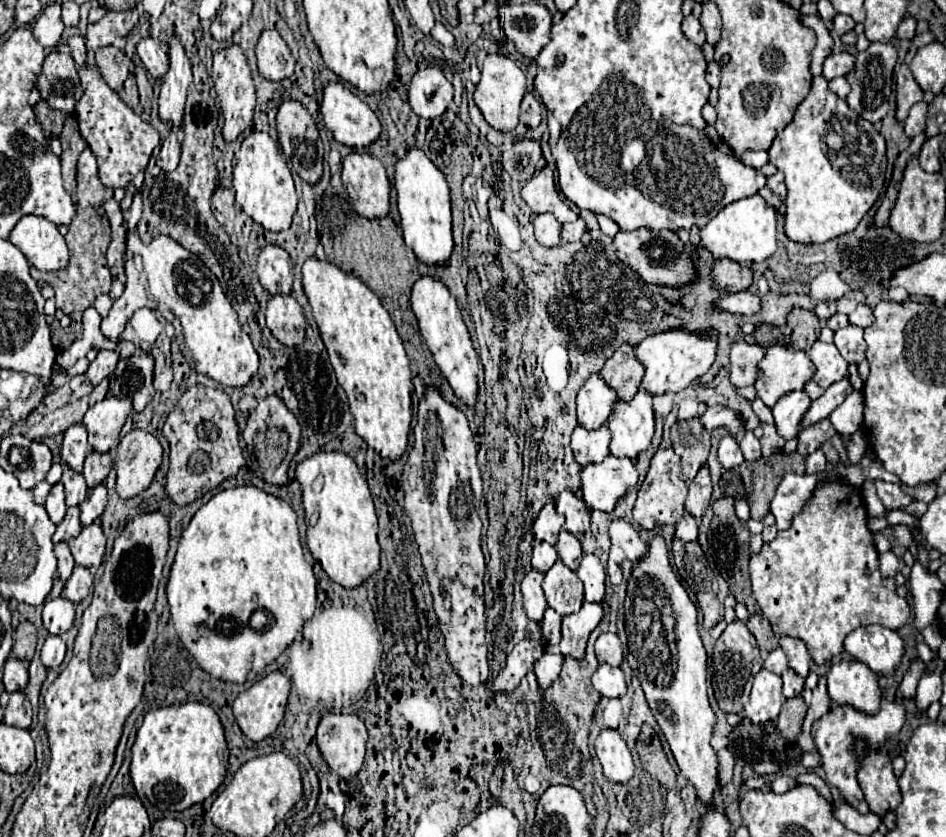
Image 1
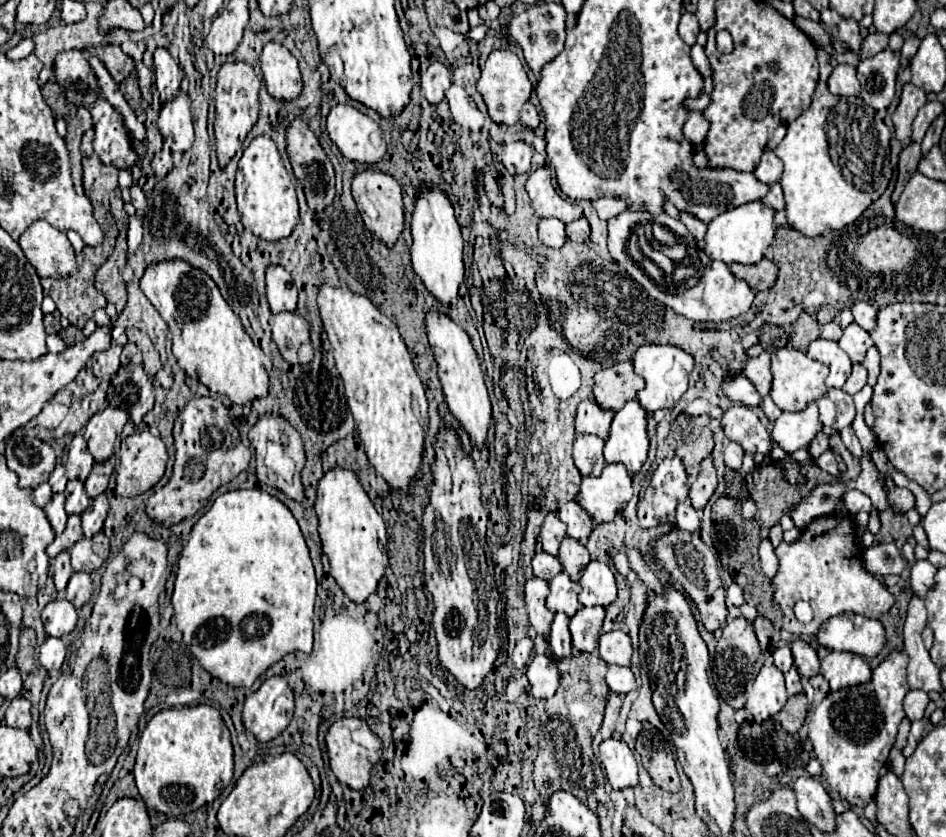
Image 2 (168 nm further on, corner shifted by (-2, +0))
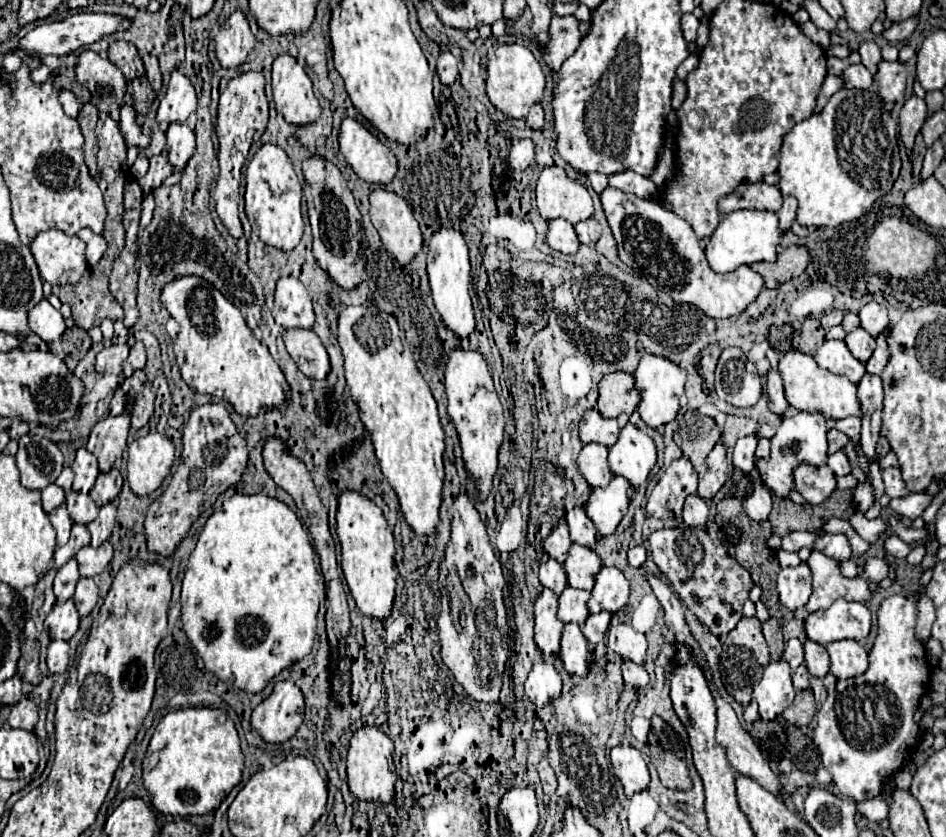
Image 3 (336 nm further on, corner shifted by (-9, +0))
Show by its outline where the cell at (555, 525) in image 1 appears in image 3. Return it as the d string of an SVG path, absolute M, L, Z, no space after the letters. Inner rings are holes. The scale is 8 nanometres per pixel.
M561 522L561 524L559 524L559 526L545 538L543 548L545 548L545 552L547 552L551 558L555 558L559 564L565 562L567 552L569 552L569 548L571 548L569 528L567 528L565 522Z

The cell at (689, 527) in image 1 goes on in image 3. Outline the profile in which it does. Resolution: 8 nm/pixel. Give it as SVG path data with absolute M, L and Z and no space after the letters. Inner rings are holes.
M697 494L687 496L685 506L683 506L683 520L685 520L685 524L691 526L691 528L695 528L695 526L705 526L707 516L709 516L709 506L707 506L707 502L705 502L701 496L697 496Z

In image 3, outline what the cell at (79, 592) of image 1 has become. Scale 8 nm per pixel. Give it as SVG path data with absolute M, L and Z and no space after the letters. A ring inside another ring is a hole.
M81 578L77 584L77 590L75 590L75 596L73 596L79 616L81 618L89 616L97 604L97 600L99 600L99 590L97 590L97 584L93 582L93 578Z

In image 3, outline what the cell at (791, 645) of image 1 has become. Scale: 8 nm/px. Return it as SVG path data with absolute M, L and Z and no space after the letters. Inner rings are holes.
M811 640L805 642L805 666L809 670L811 676L823 678L829 672L829 654L825 650L825 646L815 644Z

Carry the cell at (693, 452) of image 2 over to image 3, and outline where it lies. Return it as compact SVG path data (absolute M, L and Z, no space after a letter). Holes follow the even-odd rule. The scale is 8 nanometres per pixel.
M687 410L685 416L679 420L679 436L681 436L681 450L683 456L693 464L693 468L703 474L707 470L705 458L711 448L721 438L721 431L715 420L709 416L699 414L697 410Z

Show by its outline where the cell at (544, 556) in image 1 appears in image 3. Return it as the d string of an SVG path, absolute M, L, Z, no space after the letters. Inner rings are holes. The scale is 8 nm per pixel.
M543 558L539 568L539 582L559 596L563 588L567 588L567 576L563 572L563 566L553 558Z

